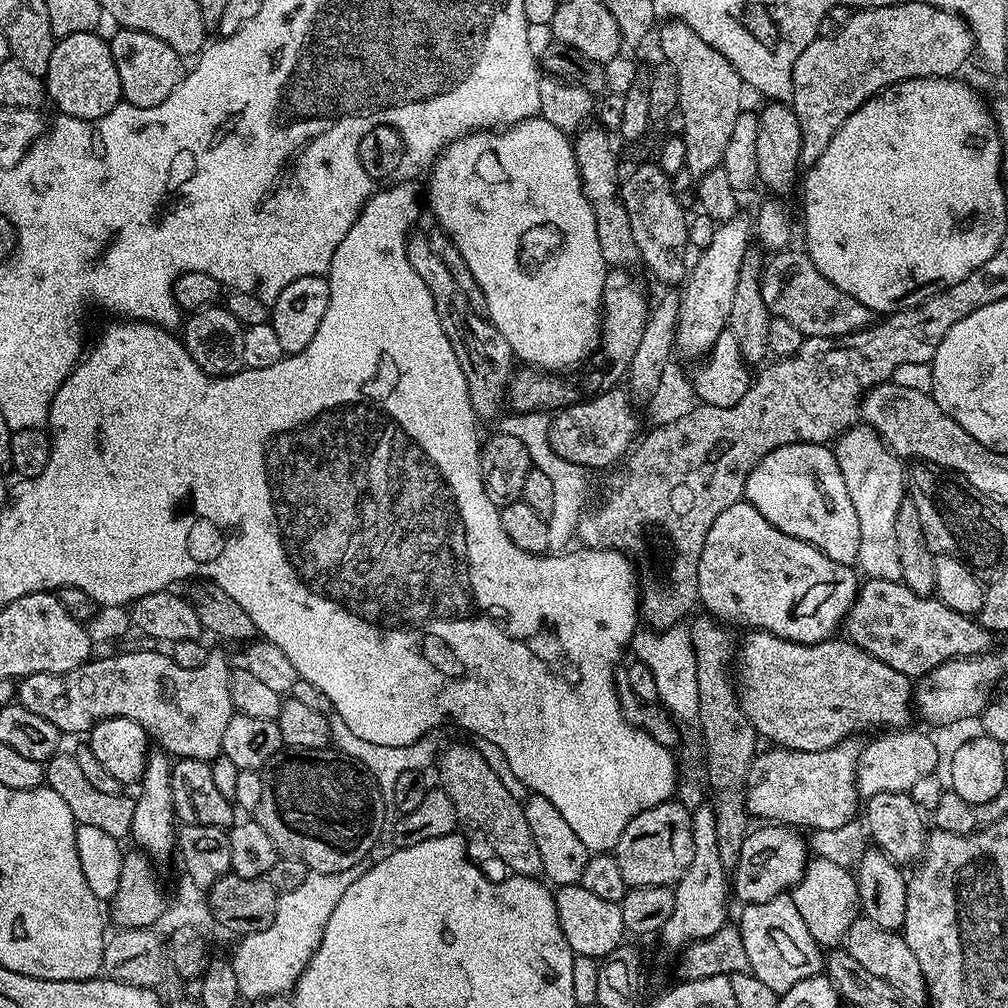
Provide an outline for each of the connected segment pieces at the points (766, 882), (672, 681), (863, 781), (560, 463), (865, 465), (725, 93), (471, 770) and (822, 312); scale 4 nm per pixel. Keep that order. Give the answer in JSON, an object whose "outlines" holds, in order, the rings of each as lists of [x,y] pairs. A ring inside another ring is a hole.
{"outlines":[[[[760,826],[742,844],[738,866],[731,873],[730,888],[740,902],[769,900],[795,888],[810,859],[810,848],[799,831],[788,826]]],[[[683,623],[672,628],[661,628],[655,634],[637,630],[632,635],[631,655],[641,660],[654,674],[654,686],[658,686],[658,701],[667,708],[668,713],[677,721],[695,721],[700,715],[698,710],[698,670],[694,666],[694,648],[690,642],[688,628]]],[[[890,730],[880,734],[877,740],[866,743],[860,749],[860,761],[856,764],[856,788],[861,797],[867,798],[883,792],[911,793],[918,778],[935,773],[940,752],[936,744],[924,732]]],[[[547,411],[539,412],[512,412],[505,415],[498,425],[499,431],[510,434],[510,438],[518,438],[522,446],[526,446],[526,454],[530,454],[533,468],[542,470],[550,478],[554,489],[554,510],[546,518],[548,529],[548,552],[559,554],[569,547],[571,540],[577,539],[576,531],[580,525],[581,516],[585,515],[584,495],[588,492],[589,469],[578,466],[574,462],[566,462],[566,458],[560,458],[554,452],[554,446],[550,446],[550,426],[552,421]],[[504,420],[504,421],[503,421]]],[[[863,422],[844,429],[835,441],[834,451],[836,468],[842,470],[844,492],[850,494],[852,514],[858,518],[856,564],[859,571],[874,580],[900,580],[902,565],[894,539],[894,518],[898,515],[898,506],[906,498],[905,461]]],[[[669,19],[662,24],[658,28],[660,52],[664,55],[661,57],[676,71],[678,78],[678,116],[684,119],[682,137],[686,146],[683,167],[688,168],[693,177],[699,178],[723,165],[734,122],[742,111],[740,99],[744,96],[746,84],[739,68],[714,50],[714,46],[702,42],[702,38],[698,38],[698,34],[694,34],[684,21]]],[[[452,744],[441,751],[438,756],[440,768],[439,787],[450,794],[450,802],[456,807],[456,822],[467,846],[468,855],[473,861],[483,861],[483,856],[493,856],[500,864],[505,864],[509,873],[518,876],[539,877],[542,873],[542,857],[538,855],[538,845],[534,843],[534,834],[530,834],[530,826],[526,826],[526,814],[521,797],[515,796],[511,788],[502,782],[500,772],[488,765],[488,760],[476,748],[468,744]]],[[[780,250],[769,255],[772,257],[769,260],[767,257],[760,274],[762,300],[773,317],[790,322],[804,338],[845,336],[851,332],[861,332],[873,323],[874,313],[858,302],[858,298],[852,298],[846,290],[840,290],[834,282],[830,282],[830,278],[823,276],[807,251],[792,251]]]]}

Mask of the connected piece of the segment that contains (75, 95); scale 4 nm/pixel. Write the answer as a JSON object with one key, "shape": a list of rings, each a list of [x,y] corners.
{"shape":[[[96,32],[59,37],[52,45],[50,66],[42,79],[47,99],[56,103],[55,111],[79,120],[102,118],[122,100],[118,66],[114,66],[108,40]]]}

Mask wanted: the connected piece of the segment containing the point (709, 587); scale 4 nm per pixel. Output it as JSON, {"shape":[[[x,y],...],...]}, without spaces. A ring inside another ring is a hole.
{"shape":[[[741,498],[734,506],[726,506],[726,510],[722,510],[722,514],[718,514],[718,518],[714,518],[714,526],[710,526],[710,534],[706,534],[706,542],[702,542],[702,558],[698,558],[698,600],[702,608],[704,604],[703,611],[707,615],[725,625],[745,624],[745,629],[748,630],[772,632],[776,636],[793,640],[799,644],[817,644],[823,640],[833,639],[837,635],[838,629],[843,625],[856,597],[858,587],[856,576],[858,577],[858,572],[853,565],[834,562],[834,558],[830,558],[825,552],[815,548],[814,545],[798,538],[790,538],[790,534],[782,534],[782,530],[778,530],[770,522],[766,522],[766,518],[762,518],[762,514],[758,514],[758,510],[754,510],[752,504]]]}

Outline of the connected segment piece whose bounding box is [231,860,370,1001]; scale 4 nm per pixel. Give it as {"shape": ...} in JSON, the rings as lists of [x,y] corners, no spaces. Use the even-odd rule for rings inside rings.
{"shape":[[[363,860],[350,866],[350,870],[338,870],[334,874],[309,871],[297,888],[277,895],[274,922],[270,922],[266,930],[239,937],[236,956],[231,957],[234,974],[238,977],[238,990],[245,1001],[284,996],[295,989],[298,978],[308,969],[308,963],[322,942],[334,906],[342,902],[342,894],[366,874],[369,866],[369,861]]]}

